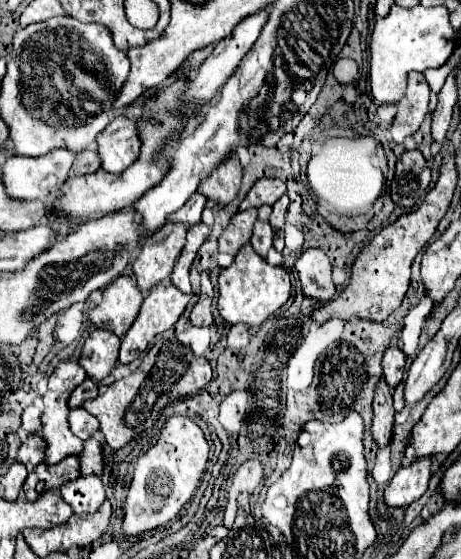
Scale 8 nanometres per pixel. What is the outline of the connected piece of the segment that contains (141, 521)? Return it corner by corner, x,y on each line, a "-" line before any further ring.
183,415
171,417
165,423
157,443
149,451
139,455
139,459
135,461
133,481
127,491
125,515
121,525
125,537
137,537
141,533
167,527
193,497
199,479
205,471
207,455
209,445
205,441
201,427
189,417

